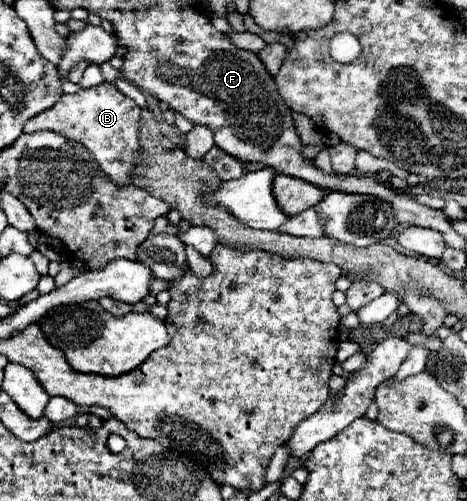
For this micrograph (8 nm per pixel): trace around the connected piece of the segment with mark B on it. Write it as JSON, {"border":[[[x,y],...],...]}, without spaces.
{"border":[[[101,83],[97,87],[81,89],[75,95],[61,95],[55,107],[35,115],[25,123],[23,133],[35,131],[57,131],[81,145],[85,145],[97,159],[101,169],[119,185],[129,183],[131,167],[141,161],[139,147],[139,121],[141,108],[133,99],[123,95],[115,85]]]}

